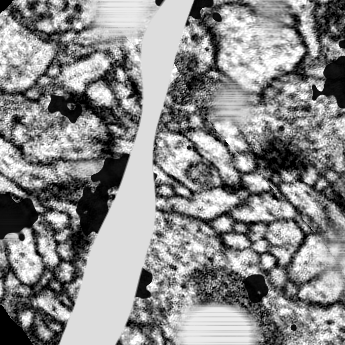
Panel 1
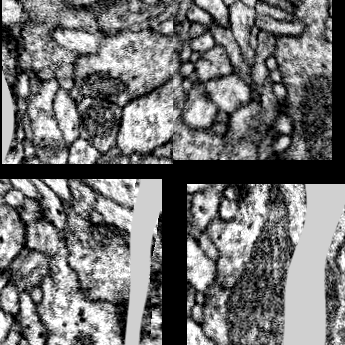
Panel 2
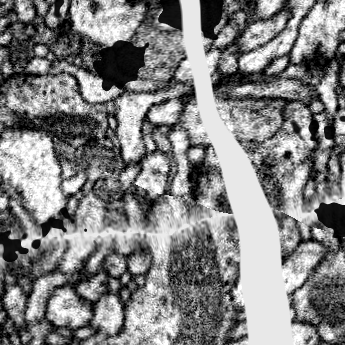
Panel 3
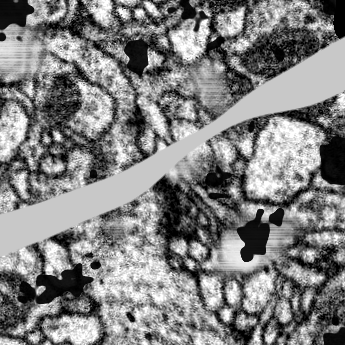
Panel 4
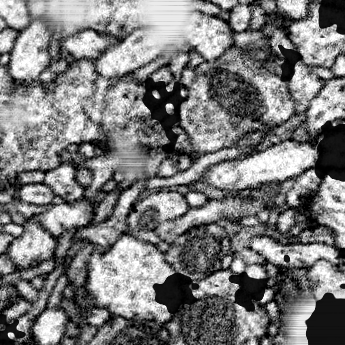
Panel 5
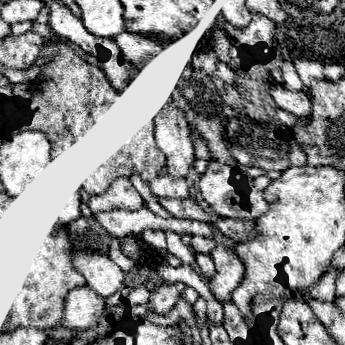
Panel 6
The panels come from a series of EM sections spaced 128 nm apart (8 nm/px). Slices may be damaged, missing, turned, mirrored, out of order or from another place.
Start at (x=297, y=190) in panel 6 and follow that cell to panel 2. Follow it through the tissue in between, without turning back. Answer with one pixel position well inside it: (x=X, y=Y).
(x=152, y=120)

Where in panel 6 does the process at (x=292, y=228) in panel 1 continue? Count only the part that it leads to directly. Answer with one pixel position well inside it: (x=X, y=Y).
(x=238, y=329)

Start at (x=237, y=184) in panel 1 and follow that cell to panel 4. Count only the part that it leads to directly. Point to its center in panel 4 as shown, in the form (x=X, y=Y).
(x=190, y=41)

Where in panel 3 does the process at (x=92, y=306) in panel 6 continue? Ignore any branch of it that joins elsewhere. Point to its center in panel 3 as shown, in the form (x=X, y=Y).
(x=297, y=268)

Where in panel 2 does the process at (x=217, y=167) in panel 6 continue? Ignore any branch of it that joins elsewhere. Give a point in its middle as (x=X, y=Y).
(x=47, y=138)

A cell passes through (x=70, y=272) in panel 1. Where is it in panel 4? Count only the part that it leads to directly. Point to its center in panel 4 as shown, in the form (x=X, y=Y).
(x=52, y=167)

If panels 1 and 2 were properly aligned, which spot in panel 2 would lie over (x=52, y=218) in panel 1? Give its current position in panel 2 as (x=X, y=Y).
(x=35, y=323)

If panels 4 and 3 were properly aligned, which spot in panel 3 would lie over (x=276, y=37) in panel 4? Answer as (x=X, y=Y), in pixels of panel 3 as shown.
(x=53, y=109)

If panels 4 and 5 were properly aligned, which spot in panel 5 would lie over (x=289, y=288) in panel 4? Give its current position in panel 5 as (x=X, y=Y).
(x=29, y=252)

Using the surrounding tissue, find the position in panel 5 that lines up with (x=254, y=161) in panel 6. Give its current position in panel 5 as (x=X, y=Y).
(x=187, y=240)

